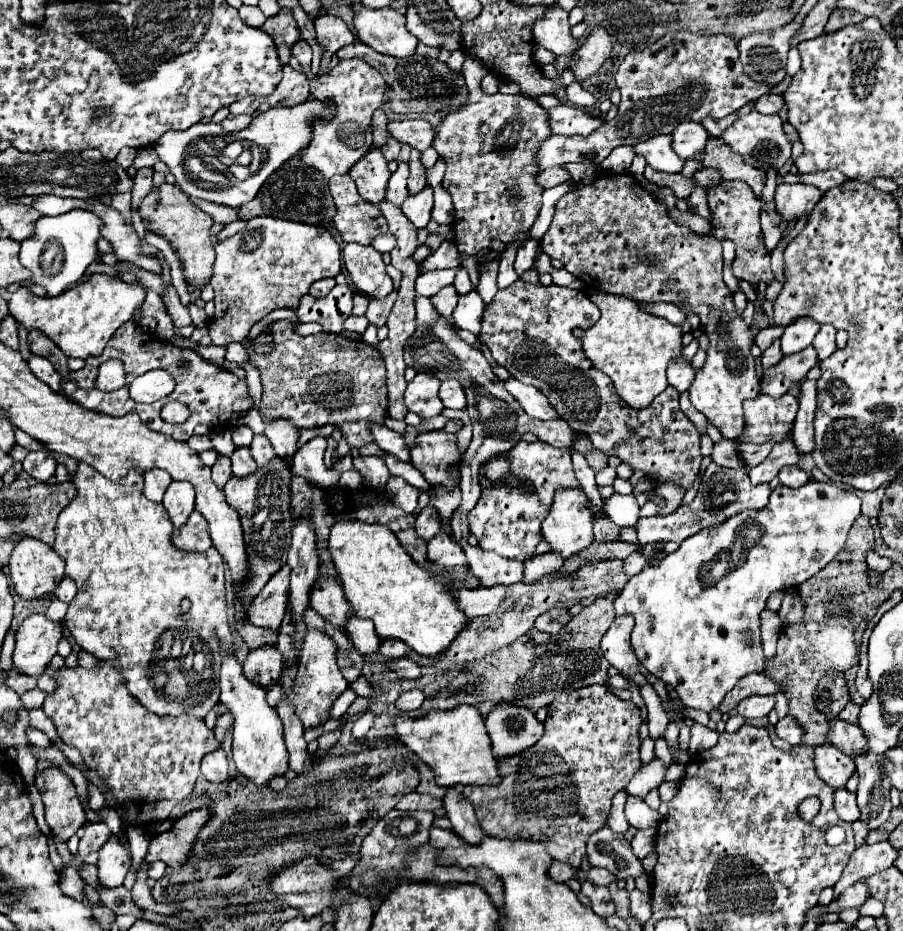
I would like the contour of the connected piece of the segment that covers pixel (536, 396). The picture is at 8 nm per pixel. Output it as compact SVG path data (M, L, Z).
M509 379L505 381L507 391L521 403L521 407L527 411L527 415L535 417L535 419L557 419L559 415L555 415L555 409L551 407L551 403L547 403L547 397L531 387L531 385L523 385L517 379Z

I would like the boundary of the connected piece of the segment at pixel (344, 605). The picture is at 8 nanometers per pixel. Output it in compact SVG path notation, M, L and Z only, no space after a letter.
M319 575L319 581L311 589L311 607L325 619L337 627L345 627L351 607L341 591L341 585L331 575Z

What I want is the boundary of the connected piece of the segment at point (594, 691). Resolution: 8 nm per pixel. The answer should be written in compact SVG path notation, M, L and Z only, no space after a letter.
M591 685L591 687L585 687L585 689L579 689L579 691L571 691L571 693L563 693L563 695L557 695L555 701L549 705L549 715L545 719L545 733L543 737L533 745L529 747L527 751L519 753L519 755L509 755L507 759L499 759L499 777L501 777L501 783L497 785L465 785L465 799L475 807L475 815L479 819L479 825L483 829L485 835L491 835L491 837L499 837L499 839L537 839L537 841L545 841L547 843L547 851L553 859L557 861L563 861L563 863L569 863L571 867L579 869L581 861L587 857L587 839L599 831L599 827L605 827L607 823L607 815L609 815L609 809L611 809L611 799L617 791L623 791L627 787L627 783L631 781L633 773L639 769L639 725L641 725L641 715L639 715L639 709L635 703L631 701L623 701L619 699L617 695L613 695L605 685Z

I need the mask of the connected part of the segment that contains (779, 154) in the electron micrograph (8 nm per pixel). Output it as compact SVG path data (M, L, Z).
M751 111L749 115L745 115L743 119L735 121L723 135L721 139L731 145L731 149L739 155L743 155L745 163L749 163L751 167L769 171L769 169L779 169L783 167L789 157L791 157L791 139L789 135L783 131L783 123L779 115L761 115L759 111Z

